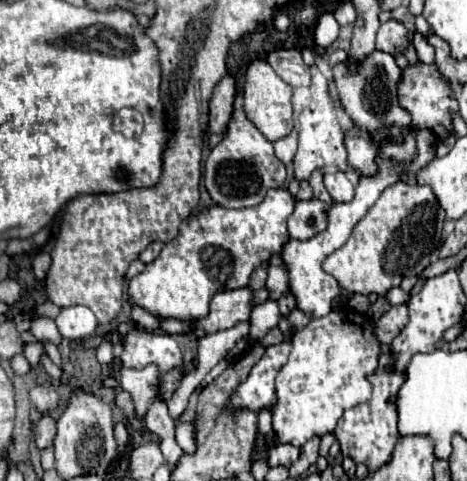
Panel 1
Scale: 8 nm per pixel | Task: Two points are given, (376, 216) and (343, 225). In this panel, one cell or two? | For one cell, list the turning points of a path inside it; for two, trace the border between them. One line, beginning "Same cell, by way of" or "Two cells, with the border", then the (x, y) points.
Two cells, with the border (335, 252), (347, 243), (355, 225), (363, 219), (367, 211), (375, 204), (375, 201), (379, 199), (381, 193), (385, 190)

